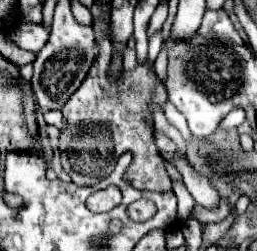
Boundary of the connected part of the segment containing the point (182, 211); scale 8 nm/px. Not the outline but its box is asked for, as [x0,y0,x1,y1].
[173,180,195,224]

